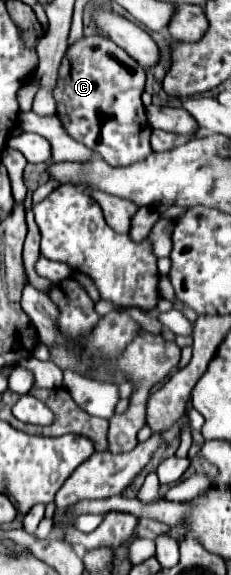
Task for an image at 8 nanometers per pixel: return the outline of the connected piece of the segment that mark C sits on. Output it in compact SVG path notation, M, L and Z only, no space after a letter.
M103 34L83 36L65 50L65 56L59 66L57 84L53 88L53 98L57 104L57 118L61 120L65 132L73 140L95 150L99 156L105 158L105 162L113 166L133 164L137 160L143 160L143 156L149 156L151 152L149 136L153 128L147 122L145 106L141 102L143 88L145 88L145 70L141 64L137 64L137 60L133 60L123 48L119 48L111 38Z

